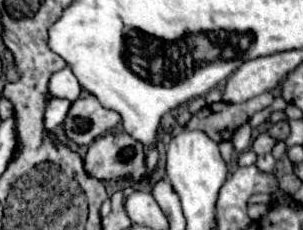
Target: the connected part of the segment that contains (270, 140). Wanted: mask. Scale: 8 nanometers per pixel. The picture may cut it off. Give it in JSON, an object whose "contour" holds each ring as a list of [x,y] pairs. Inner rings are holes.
{"contour":[[[263,133],[263,135],[259,135],[259,137],[253,141],[253,151],[255,151],[257,155],[271,153],[271,149],[275,147],[275,143],[277,143],[277,139],[275,139],[275,137],[271,137],[271,135]]]}

